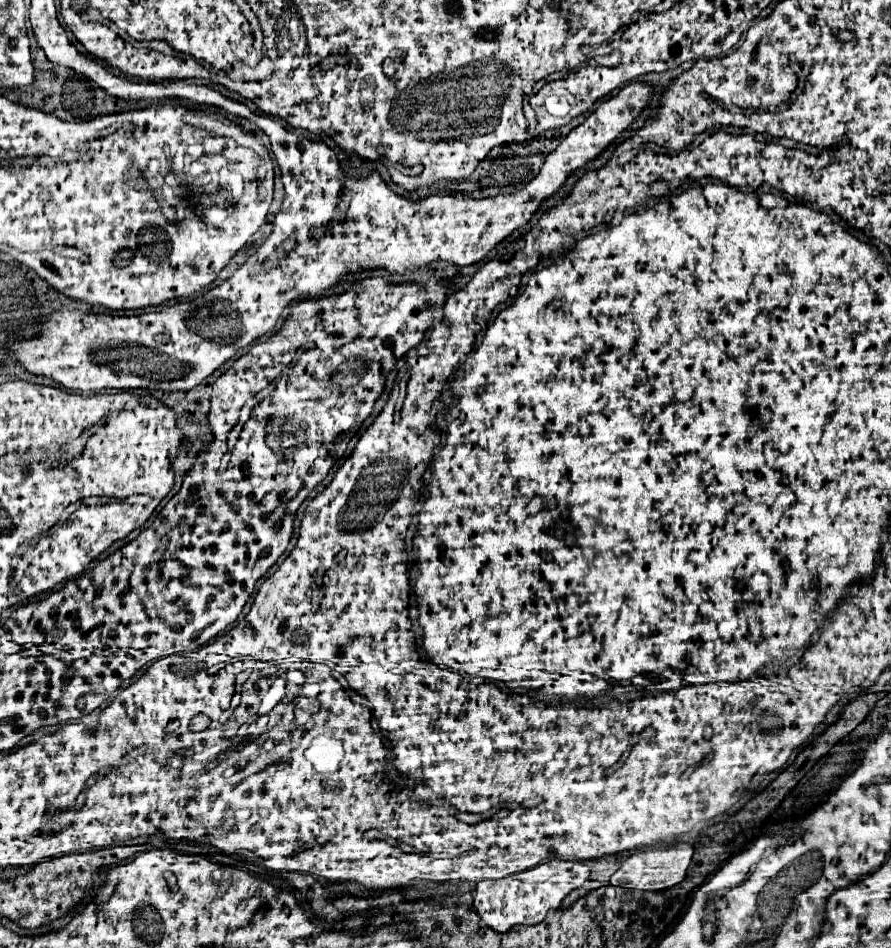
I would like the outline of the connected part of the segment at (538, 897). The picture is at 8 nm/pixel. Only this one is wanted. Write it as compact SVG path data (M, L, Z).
M549 860L549 864L539 864L537 868L519 872L517 876L479 882L475 888L475 910L495 932L507 932L519 924L539 924L549 910L559 908L561 900L587 878L589 868L585 864L577 864L575 860Z

